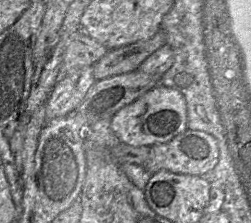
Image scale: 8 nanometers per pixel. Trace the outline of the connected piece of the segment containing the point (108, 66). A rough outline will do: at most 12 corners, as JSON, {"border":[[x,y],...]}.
{"border":[[147,40],[109,50],[92,66],[101,80],[135,71],[165,43]]}

